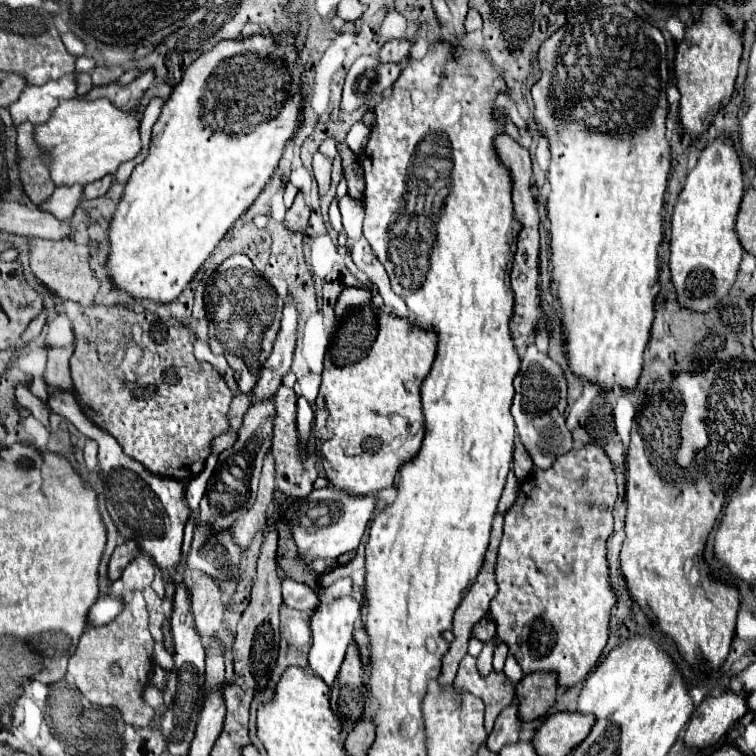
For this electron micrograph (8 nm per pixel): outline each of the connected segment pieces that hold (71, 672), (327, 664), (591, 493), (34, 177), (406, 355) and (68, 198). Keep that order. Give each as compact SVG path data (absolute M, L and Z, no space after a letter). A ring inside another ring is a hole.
M133 591L129 601L123 601L121 613L107 625L89 629L79 639L77 651L69 659L67 679L95 705L115 705L123 713L127 725L147 727L153 717L153 707L141 701L141 693L147 685L147 673L151 667L151 647L153 637L147 627L147 609L141 591ZM111 663L119 663L123 673L113 677L109 671Z
M343 597L343 599L337 599L329 605L321 605L315 615L311 617L311 633L313 633L313 645L309 649L309 669L313 675L321 677L329 687L335 683L335 677L341 669L341 663L345 659L345 653L347 653L347 647L351 643L351 637L353 637L353 627L355 627L355 621L359 617L359 603L353 599L353 597Z
M585 445L585 447L575 447L571 449L565 457L559 457L559 461L553 463L551 469L545 471L535 471L529 479L525 479L519 485L517 499L513 507L505 513L505 527L503 527L503 539L499 545L497 553L497 565L495 565L495 581L497 581L497 595L491 601L491 617L497 625L497 637L509 647L509 655L517 659L521 665L523 673L533 673L533 671L551 671L557 673L557 685L559 687L573 687L579 681L587 677L591 667L597 663L607 637L609 637L609 617L611 609L615 605L615 593L609 589L609 567L607 567L607 557L605 557L605 543L607 537L613 533L613 505L617 501L617 485L615 485L615 471L601 447L595 445Z
M23 123L17 127L17 147L19 147L19 171L25 193L31 201L41 203L53 193L53 183L47 181L49 173L47 167L41 163L39 149L35 149L33 141L33 125Z
M345 289L339 297L341 301L351 299L357 305L353 305L353 311L343 317L341 327L327 351L323 383L313 419L315 455L325 461L323 469L327 481L337 489L355 495L373 495L391 487L399 467L413 459L419 451L425 431L419 387L427 377L437 351L435 333L425 333L417 325L411 325L407 319L399 319L395 315L373 313L369 309L369 297L371 295L367 289Z
M59 187L55 193L49 197L49 201L37 205L41 211L51 213L53 217L59 217L59 221L69 221L69 217L75 213L79 199L81 199L83 187Z

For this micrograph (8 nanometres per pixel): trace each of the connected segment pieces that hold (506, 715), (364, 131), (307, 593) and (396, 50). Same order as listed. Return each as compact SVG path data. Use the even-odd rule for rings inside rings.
M513 701L513 705L503 709L503 713L497 717L495 727L487 739L487 749L493 749L493 753L499 753L503 745L517 743L519 727L521 727L521 721L517 719L517 705Z
M355 123L355 125L349 129L349 133L345 135L345 143L347 143L349 149L351 149L353 153L357 153L357 155L365 149L367 139L369 139L369 129L367 129L363 123Z
M283 579L281 591L283 591L283 605L287 605L291 609L309 613L313 607L319 605L317 591L305 583L295 583L291 579Z
M387 41L379 51L379 61L383 63L401 63L409 55L409 41Z

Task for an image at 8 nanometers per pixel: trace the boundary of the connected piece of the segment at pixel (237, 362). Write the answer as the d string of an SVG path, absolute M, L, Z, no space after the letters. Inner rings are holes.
M231 255L209 277L203 299L205 307L215 307L209 311L209 347L217 355L225 355L241 391L249 393L259 379L265 357L271 353L279 331L281 307L277 305L277 291L255 271L247 255Z

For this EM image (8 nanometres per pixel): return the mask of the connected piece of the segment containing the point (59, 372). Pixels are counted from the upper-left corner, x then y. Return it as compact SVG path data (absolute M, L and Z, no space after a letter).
M73 345L59 347L59 349L49 349L47 371L45 371L45 381L47 381L49 387L73 391L71 377L69 377L69 359L71 359L71 355L73 355Z

